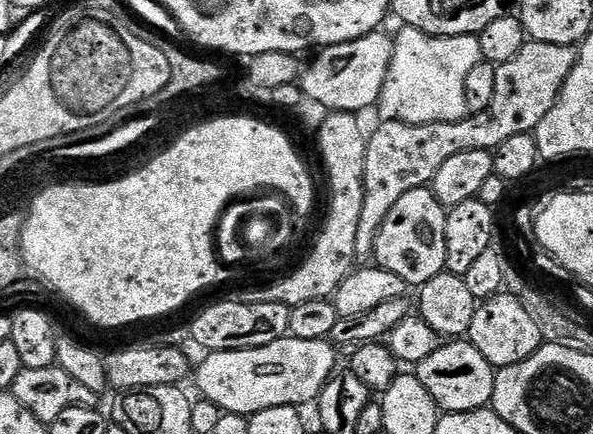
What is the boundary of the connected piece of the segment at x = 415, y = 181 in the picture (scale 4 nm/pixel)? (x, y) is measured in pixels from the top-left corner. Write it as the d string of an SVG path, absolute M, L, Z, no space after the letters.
M526 41L516 57L511 57L511 61L497 64L495 97L491 97L491 105L487 105L483 113L469 115L454 123L415 125L403 121L378 122L378 127L368 136L367 161L363 165L363 217L359 219L359 234L355 237L355 253L358 260L365 261L368 260L365 258L373 255L373 246L377 243L379 229L383 221L387 221L387 213L395 209L399 197L403 197L403 193L411 189L429 187L435 177L435 172L449 158L463 153L466 149L483 149L494 152L499 145L503 145L503 141L508 141L511 137L536 132L539 121L543 121L543 117L547 117L547 113L555 109L563 85L567 77L571 77L571 69L575 69L577 64L577 52L576 46Z

